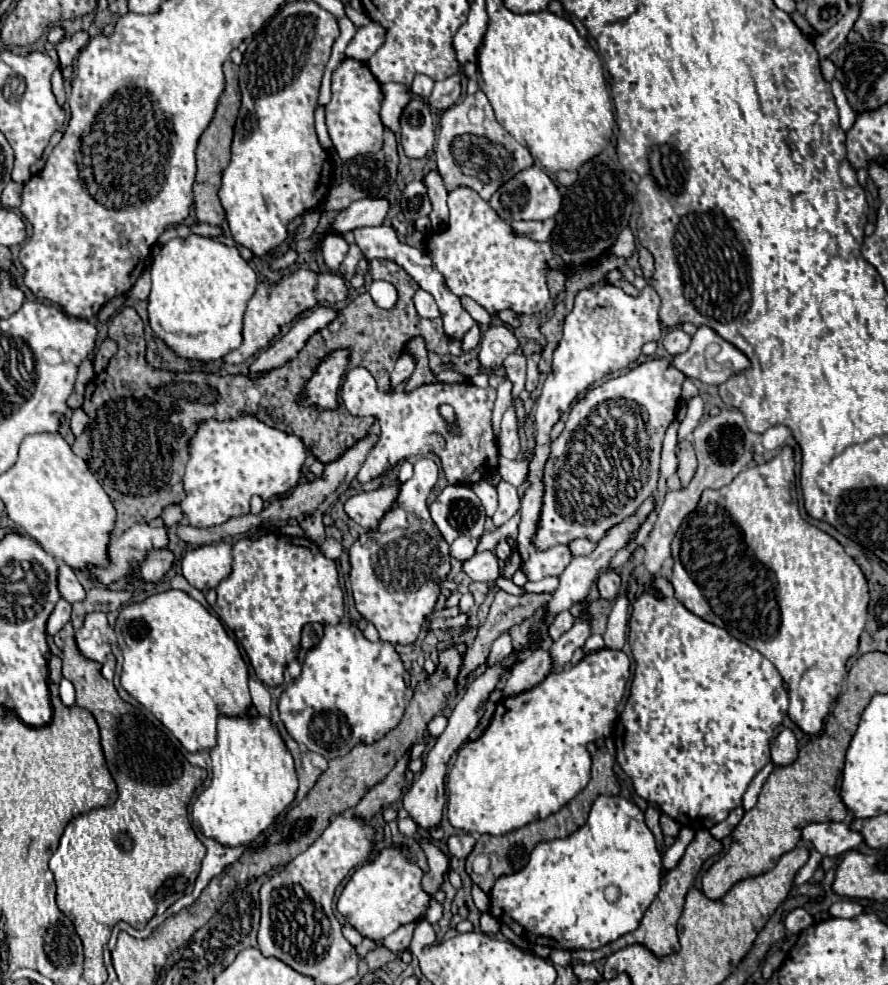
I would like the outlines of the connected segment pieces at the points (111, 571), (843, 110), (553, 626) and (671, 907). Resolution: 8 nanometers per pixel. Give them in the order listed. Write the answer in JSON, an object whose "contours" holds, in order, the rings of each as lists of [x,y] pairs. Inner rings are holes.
{"contours":[[[[146,523],[132,525],[122,533],[122,537],[112,539],[108,545],[108,565],[96,567],[88,565],[88,577],[110,585],[122,577],[126,577],[126,569],[134,565],[134,561],[142,561],[150,549],[162,549],[168,547],[168,535],[164,527],[150,527]]],[[[838,79],[832,81],[832,93],[834,93],[834,97],[836,97],[836,105],[838,105],[838,111],[840,111],[840,127],[846,131],[846,129],[850,129],[850,125],[854,125],[856,113],[854,113],[852,107],[848,105],[846,95],[844,95],[842,85],[840,85]]],[[[570,611],[560,613],[560,615],[548,625],[548,633],[550,633],[550,637],[556,641],[556,639],[558,639],[562,633],[566,633],[574,623],[576,623],[576,617],[574,617]]],[[[698,831],[696,837],[692,839],[692,843],[688,845],[684,857],[680,859],[680,863],[678,863],[672,871],[666,871],[666,873],[662,875],[660,891],[658,891],[656,899],[652,901],[652,905],[646,909],[646,913],[644,913],[644,917],[642,917],[638,929],[634,929],[632,933],[622,935],[618,941],[612,941],[612,943],[608,943],[608,945],[604,945],[604,947],[600,947],[600,949],[594,949],[594,951],[598,951],[598,959],[610,957],[610,955],[616,953],[618,949],[628,947],[628,945],[634,945],[634,943],[640,943],[640,945],[648,947],[648,949],[650,949],[654,955],[658,955],[658,957],[676,953],[676,951],[680,949],[678,933],[676,933],[676,923],[678,923],[678,919],[680,919],[680,915],[682,915],[682,909],[684,909],[684,897],[686,897],[688,889],[692,887],[692,883],[694,883],[698,871],[702,869],[702,863],[704,863],[708,857],[720,853],[720,851],[722,851],[722,843],[720,843],[718,839],[714,839],[714,837],[710,835],[710,831]]]]}

